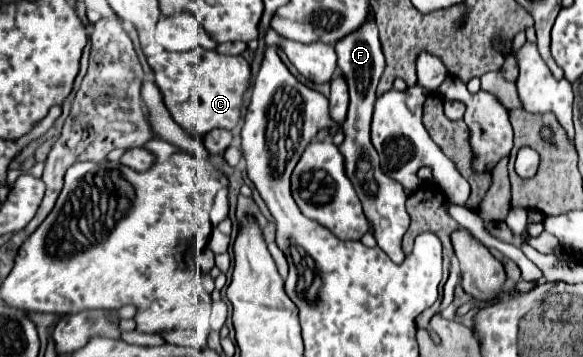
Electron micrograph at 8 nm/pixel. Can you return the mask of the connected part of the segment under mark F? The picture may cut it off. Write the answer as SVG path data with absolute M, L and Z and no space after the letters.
M369 20L357 32L339 40L335 44L335 52L339 56L339 68L347 78L349 96L351 96L349 112L347 112L345 122L343 122L345 140L339 146L341 154L345 156L345 170L347 170L349 180L355 186L355 192L357 192L361 204L363 204L365 216L369 218L369 222L375 228L375 240L377 240L379 248L395 264L399 264L399 262L405 260L405 254L401 250L401 238L409 228L409 214L405 210L407 194L397 180L383 174L381 164L379 164L379 154L371 144L371 114L373 114L373 104L375 104L375 98L377 98L375 92L377 92L379 78L385 70L385 58L383 58L383 52L381 52L381 42L379 42L375 20Z

